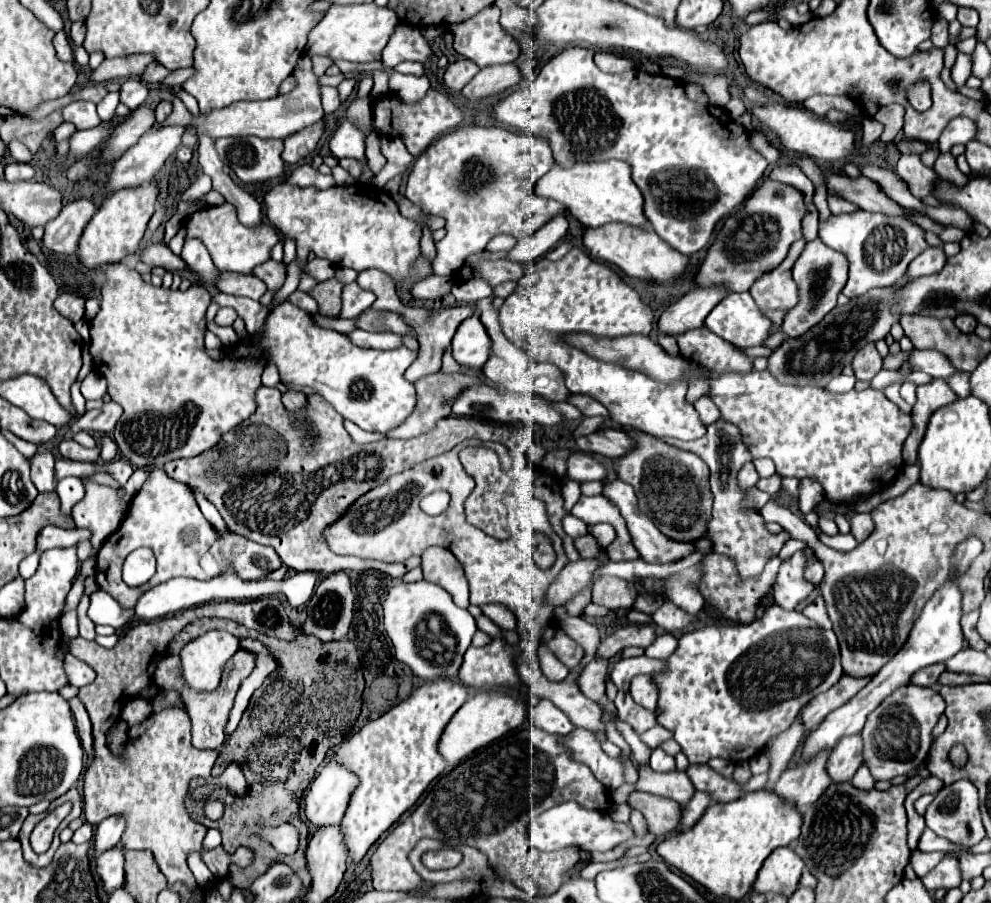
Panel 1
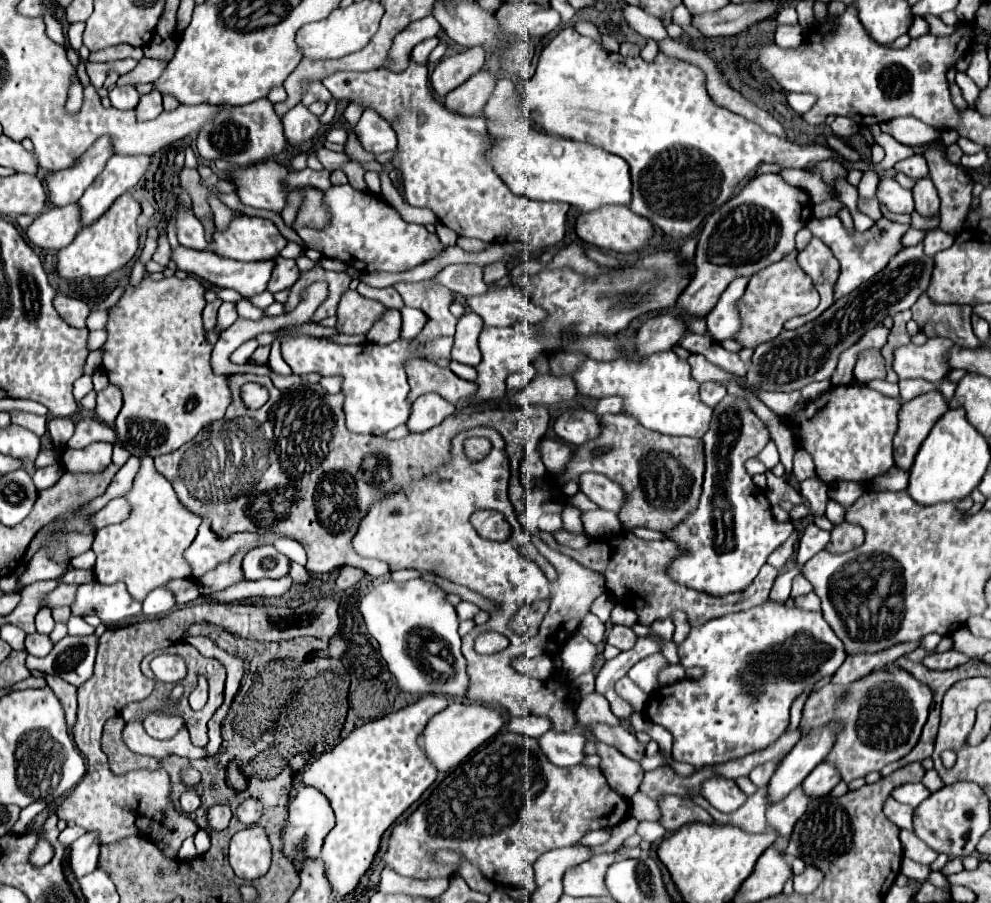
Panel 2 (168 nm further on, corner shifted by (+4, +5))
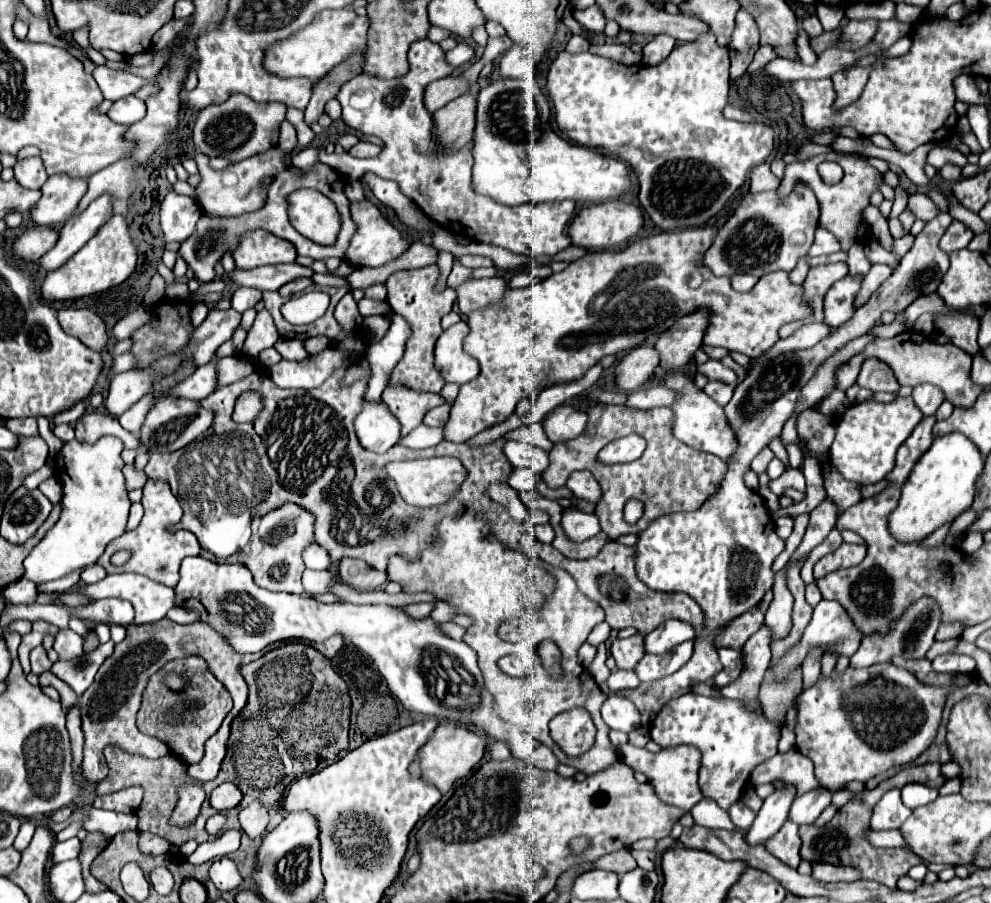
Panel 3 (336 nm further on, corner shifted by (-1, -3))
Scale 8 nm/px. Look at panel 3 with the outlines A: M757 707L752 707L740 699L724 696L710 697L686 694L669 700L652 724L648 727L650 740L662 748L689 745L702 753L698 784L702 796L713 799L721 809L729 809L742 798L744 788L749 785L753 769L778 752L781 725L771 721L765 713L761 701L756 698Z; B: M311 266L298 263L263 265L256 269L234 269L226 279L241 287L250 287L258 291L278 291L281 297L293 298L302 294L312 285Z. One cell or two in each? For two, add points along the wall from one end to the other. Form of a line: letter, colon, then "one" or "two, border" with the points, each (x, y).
A: one
B: two, border (309, 278), (307, 276), (299, 276), (289, 280), (277, 290)

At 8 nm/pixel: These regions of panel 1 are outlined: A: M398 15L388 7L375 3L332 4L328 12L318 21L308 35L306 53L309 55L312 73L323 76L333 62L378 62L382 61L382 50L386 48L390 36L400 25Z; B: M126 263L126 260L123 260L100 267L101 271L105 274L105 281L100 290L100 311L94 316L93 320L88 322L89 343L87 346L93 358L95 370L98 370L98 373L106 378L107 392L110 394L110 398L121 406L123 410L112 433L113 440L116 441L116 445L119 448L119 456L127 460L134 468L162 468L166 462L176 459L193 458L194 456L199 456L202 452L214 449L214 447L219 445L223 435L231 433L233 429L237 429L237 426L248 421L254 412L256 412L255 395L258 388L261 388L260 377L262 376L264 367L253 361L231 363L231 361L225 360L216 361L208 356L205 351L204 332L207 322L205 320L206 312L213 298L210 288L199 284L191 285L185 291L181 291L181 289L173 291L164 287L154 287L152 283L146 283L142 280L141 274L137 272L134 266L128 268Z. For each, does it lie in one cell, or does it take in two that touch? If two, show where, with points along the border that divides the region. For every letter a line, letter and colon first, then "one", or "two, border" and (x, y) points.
A: two, border (309, 55), (325, 55), (334, 61)
B: one

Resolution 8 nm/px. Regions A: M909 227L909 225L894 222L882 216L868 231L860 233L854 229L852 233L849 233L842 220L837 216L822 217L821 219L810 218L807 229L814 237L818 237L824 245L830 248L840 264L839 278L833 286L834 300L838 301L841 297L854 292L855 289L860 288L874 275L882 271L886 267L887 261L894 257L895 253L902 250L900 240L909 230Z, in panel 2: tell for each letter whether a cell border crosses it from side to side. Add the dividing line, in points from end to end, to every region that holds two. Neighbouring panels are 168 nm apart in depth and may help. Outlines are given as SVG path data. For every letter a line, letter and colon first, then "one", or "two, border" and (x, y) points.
A: one

